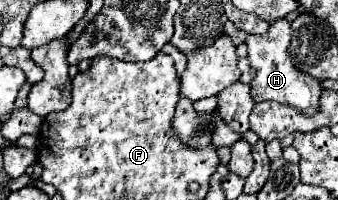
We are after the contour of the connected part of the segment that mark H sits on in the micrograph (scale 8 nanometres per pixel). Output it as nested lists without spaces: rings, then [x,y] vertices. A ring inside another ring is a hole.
[[[276,19],[270,23],[270,33],[266,35],[248,35],[248,59],[250,65],[256,69],[256,77],[250,81],[250,95],[258,101],[280,101],[296,107],[302,113],[318,113],[320,109],[320,95],[322,87],[320,81],[314,81],[314,77],[300,73],[288,55],[292,29],[286,19]]]

